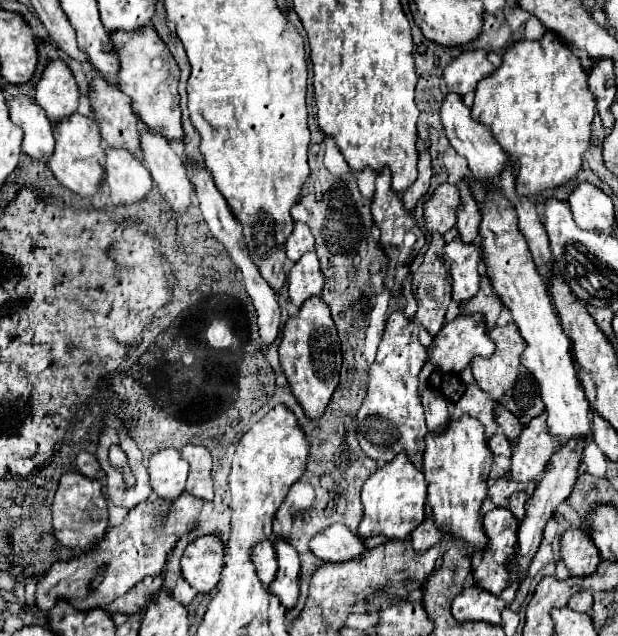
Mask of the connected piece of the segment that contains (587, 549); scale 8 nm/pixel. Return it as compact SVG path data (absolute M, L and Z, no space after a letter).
M569 526L561 536L561 560L571 576L589 576L597 570L601 558L595 544L579 526Z

